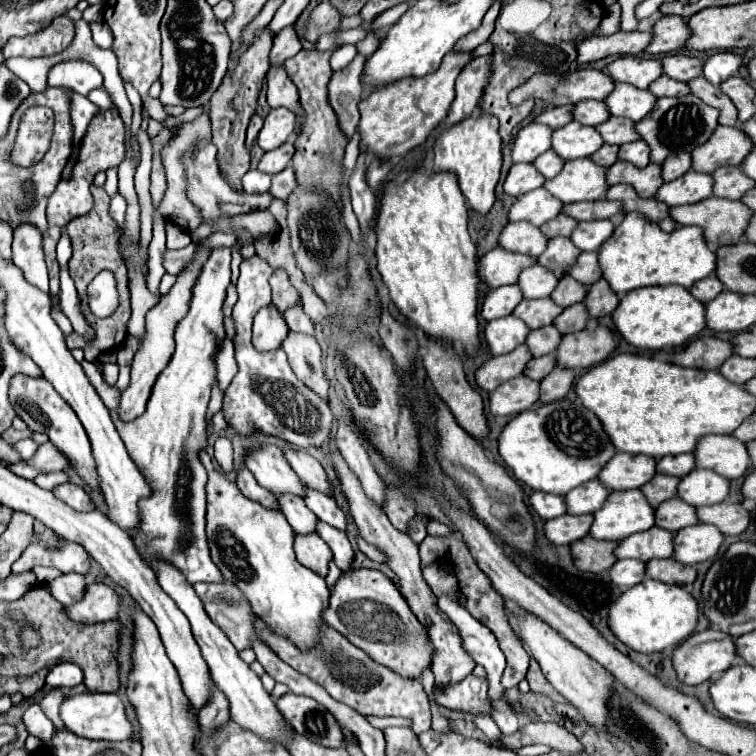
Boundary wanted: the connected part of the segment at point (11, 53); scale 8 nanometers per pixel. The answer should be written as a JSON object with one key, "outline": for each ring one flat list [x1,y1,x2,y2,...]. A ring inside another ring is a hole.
{"outline":[[67,14,56,17,44,31,28,37,12,37,1,50,5,59,23,56,52,57,62,53,75,36,75,24]]}

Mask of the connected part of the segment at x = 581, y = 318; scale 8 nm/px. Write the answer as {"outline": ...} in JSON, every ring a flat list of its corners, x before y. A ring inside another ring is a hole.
{"outline":[[576,303,572,307,566,307,562,311,562,315,558,315,554,325,560,329,562,335,568,335,568,333,582,331,586,327,588,319,590,319,590,315,588,315,588,309,584,307,584,303]]}

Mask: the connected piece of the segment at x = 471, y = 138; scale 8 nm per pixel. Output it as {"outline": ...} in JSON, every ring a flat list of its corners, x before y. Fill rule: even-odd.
{"outline":[[478,109,462,123,446,129,434,143,434,167,432,173,454,173,458,187,468,199,470,209,486,215,494,205,494,187,502,169,502,141,498,135,498,121,492,115,482,115]]}

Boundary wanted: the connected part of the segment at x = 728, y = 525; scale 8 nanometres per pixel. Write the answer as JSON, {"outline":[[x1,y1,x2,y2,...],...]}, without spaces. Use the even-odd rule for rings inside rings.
{"outline":[[718,503,696,509,702,523,716,525,724,535,740,535,750,523,750,513,740,503]]}

